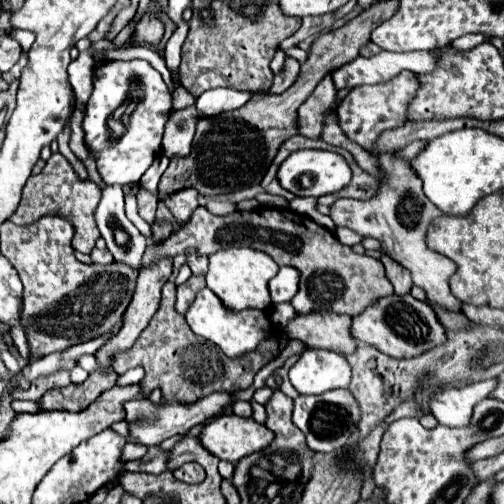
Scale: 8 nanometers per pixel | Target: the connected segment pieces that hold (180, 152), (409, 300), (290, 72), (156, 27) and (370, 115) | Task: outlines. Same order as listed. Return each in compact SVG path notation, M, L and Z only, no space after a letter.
M194 106L178 110L166 124L164 140L162 140L162 152L172 158L172 156L186 156L190 152L192 136L196 130L196 120L198 112Z
M410 294L406 296L386 296L376 304L366 308L360 316L352 318L352 336L356 340L372 344L376 350L392 358L414 358L446 342L446 330L440 324L434 308L428 302L416 300Z
M286 56L286 64L284 64L282 72L278 72L278 76L274 78L270 92L284 92L286 88L290 88L290 84L296 80L296 76L298 76L298 60L294 60L292 56Z
M154 14L142 16L138 20L138 24L136 24L136 30L134 30L138 40L146 40L150 44L156 44L162 38L162 32L164 32L164 26L162 26L162 22Z
M402 70L398 76L394 76L388 82L364 84L364 86L352 88L350 94L338 106L338 122L342 132L346 134L348 140L360 144L364 150L372 150L384 130L392 130L410 122L408 110L418 88L420 88L420 80L410 70Z

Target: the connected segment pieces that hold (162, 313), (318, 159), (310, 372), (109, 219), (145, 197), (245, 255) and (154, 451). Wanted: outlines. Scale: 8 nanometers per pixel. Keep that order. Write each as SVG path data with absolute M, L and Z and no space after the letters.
M166 282L162 286L162 300L154 318L150 324L142 330L136 344L116 356L116 372L124 374L132 366L142 366L146 370L146 376L141 381L144 396L148 396L154 388L162 390L164 402L178 402L178 404L194 404L200 398L206 398L214 392L234 392L250 388L254 382L256 372L268 364L272 358L278 356L278 352L286 346L288 338L282 336L282 342L268 340L268 344L260 344L252 356L242 356L240 360L228 360L220 348L216 348L208 340L200 340L190 328L184 316L180 316L174 310L174 294L176 286L172 282Z
M298 150L290 154L280 170L278 170L278 180L282 188L290 190L294 196L324 196L324 194L336 194L340 192L350 180L352 180L352 170L344 156L330 152L330 150Z
M304 350L290 368L290 382L300 394L322 394L334 388L348 388L352 368L348 360L332 350Z
M118 184L102 186L102 198L94 212L94 218L114 260L120 260L138 268L142 254L146 250L146 238L128 220L124 212L122 186Z
M140 188L140 192L136 194L136 198L138 198L138 212L140 212L140 216L142 216L148 224L152 224L152 222L156 220L156 206L158 206L158 198L156 198L156 196L152 196L150 192L142 190L142 188Z
M246 246L228 248L210 256L206 284L222 300L222 304L232 310L268 308L270 306L268 282L272 276L276 276L276 272L278 272L278 264L266 252L256 250L256 248L246 248Z
M150 446L144 458L136 462L127 462L124 470L117 474L113 482L116 483L124 472L164 472L168 468L168 454L170 452L162 450L160 446Z

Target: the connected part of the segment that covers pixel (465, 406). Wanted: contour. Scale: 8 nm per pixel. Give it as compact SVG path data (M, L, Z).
M498 378L466 384L464 388L444 388L434 394L430 408L442 426L466 428L472 420L472 408L498 386Z

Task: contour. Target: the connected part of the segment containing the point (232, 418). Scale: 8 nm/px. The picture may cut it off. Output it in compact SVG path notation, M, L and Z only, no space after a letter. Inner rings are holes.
M236 414L220 416L204 426L200 442L208 452L222 460L238 462L256 450L264 450L274 440L274 432L254 418L240 418Z

